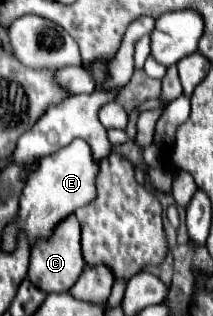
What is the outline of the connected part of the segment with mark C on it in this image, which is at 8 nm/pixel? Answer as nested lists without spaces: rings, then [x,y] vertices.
[[[72,216],[72,218],[66,218],[66,222],[58,226],[58,230],[54,230],[50,242],[36,242],[32,246],[28,278],[36,288],[44,292],[64,292],[64,290],[70,290],[70,284],[78,280],[85,265],[82,250],[80,250],[80,224],[76,216]]]

